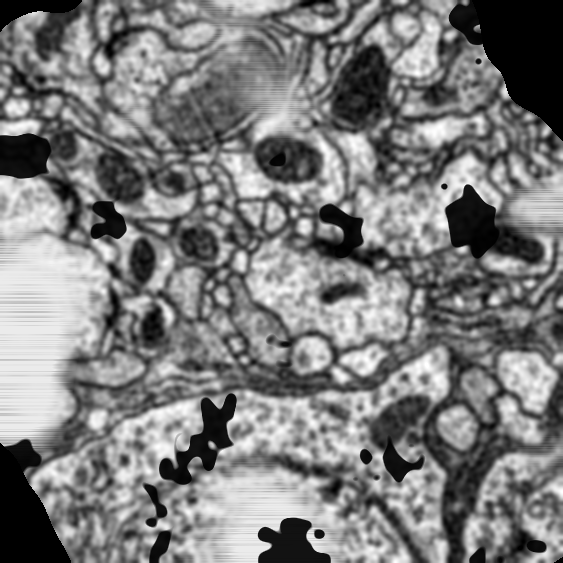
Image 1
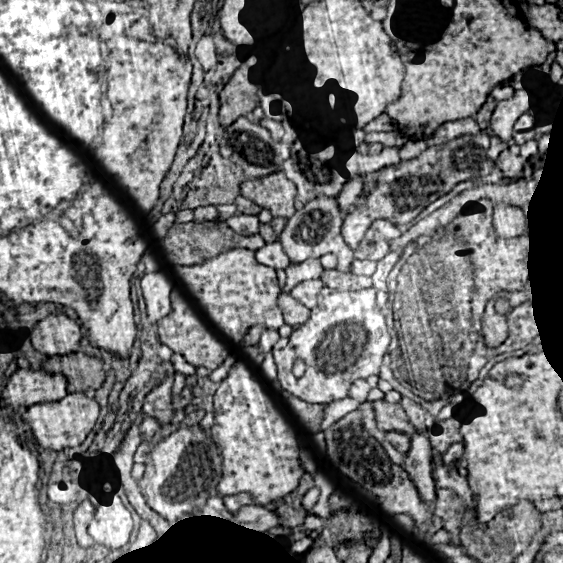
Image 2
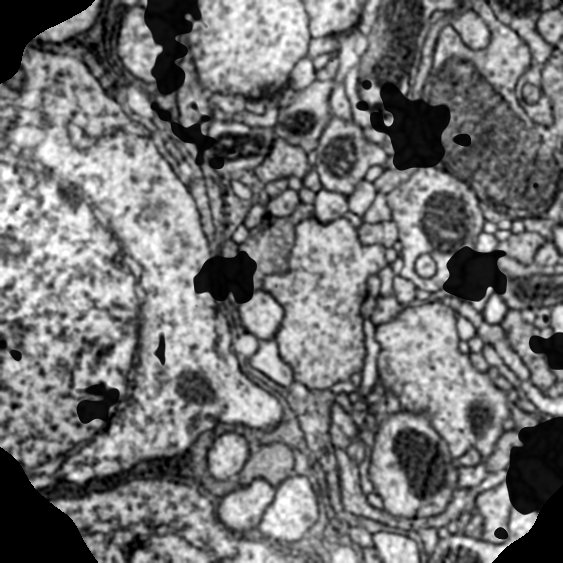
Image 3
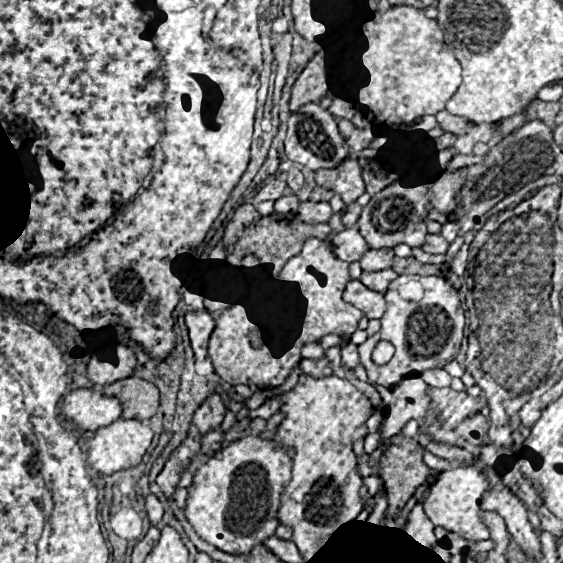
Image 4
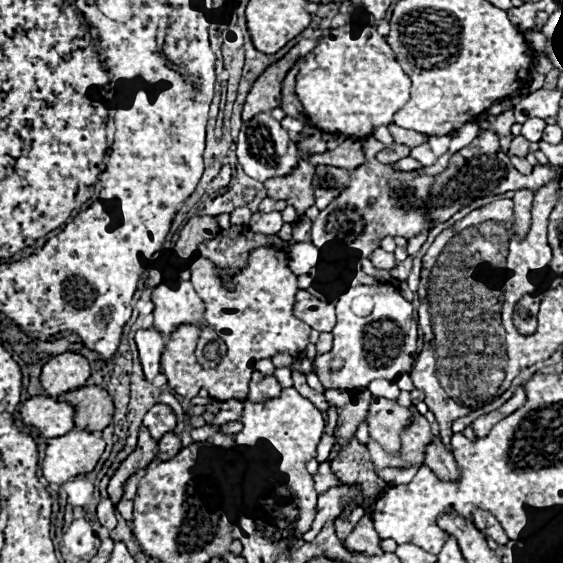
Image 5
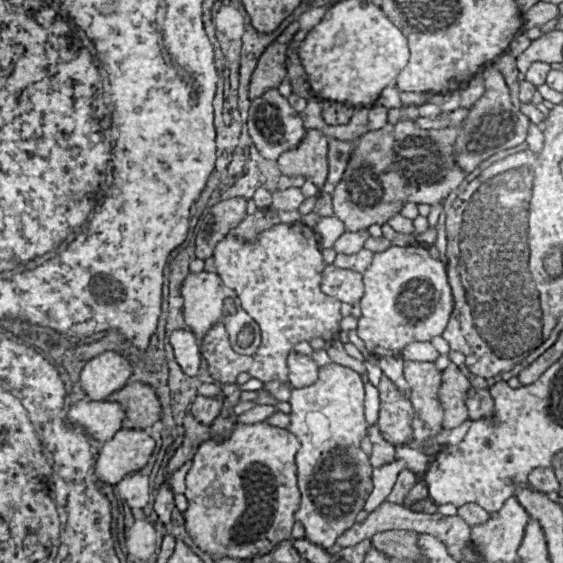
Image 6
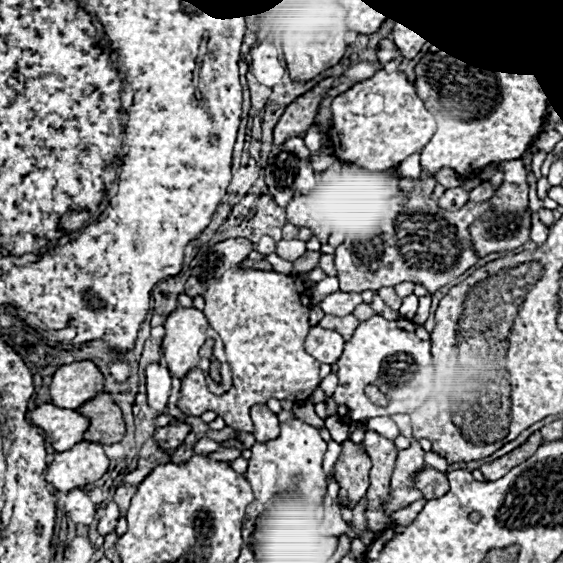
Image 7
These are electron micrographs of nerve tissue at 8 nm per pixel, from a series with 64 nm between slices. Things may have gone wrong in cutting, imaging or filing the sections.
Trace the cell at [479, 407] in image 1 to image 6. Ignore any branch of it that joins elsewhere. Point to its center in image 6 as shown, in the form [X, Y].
[142, 405]

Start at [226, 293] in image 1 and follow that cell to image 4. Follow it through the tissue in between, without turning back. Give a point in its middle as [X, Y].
[311, 213]

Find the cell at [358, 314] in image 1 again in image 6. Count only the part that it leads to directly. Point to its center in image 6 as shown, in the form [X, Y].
[279, 281]

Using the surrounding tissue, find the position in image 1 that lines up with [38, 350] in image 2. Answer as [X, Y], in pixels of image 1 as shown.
[475, 433]

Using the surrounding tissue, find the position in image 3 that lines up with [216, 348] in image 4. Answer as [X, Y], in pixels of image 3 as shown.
[297, 368]

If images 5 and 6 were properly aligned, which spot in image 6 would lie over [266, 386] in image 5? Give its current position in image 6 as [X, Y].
[306, 366]

